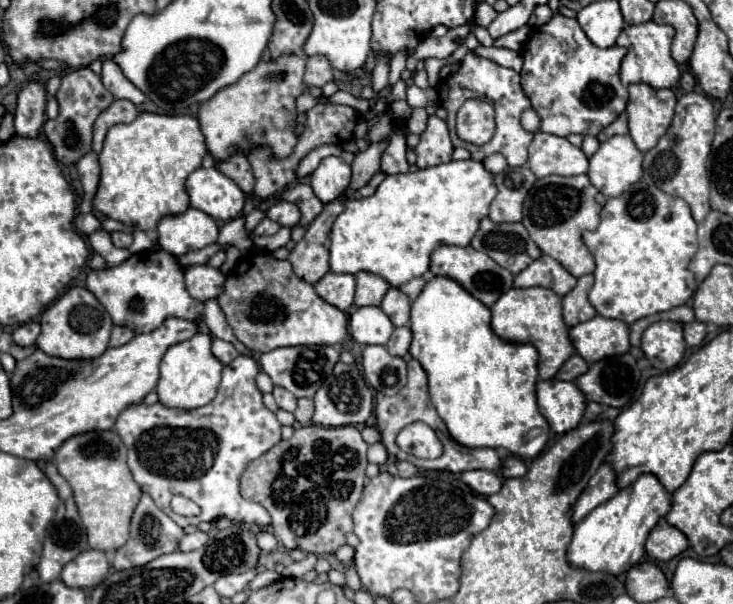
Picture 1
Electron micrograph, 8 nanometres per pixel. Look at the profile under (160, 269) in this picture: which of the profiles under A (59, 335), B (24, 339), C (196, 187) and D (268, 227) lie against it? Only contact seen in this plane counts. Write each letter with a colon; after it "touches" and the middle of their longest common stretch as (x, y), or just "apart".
A: touches (100, 303)
B: apart
C: apart
D: apart

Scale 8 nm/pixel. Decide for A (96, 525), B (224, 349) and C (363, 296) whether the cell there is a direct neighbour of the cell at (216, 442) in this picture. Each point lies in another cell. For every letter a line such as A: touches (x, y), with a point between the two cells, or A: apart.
A: touches (126, 460)
B: touches (232, 360)
C: apart

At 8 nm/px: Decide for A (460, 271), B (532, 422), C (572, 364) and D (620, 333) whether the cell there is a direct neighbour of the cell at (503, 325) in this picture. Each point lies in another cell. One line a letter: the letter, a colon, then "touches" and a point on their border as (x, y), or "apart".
A: touches (500, 296)
B: touches (516, 341)
C: touches (562, 364)
D: touches (571, 340)

